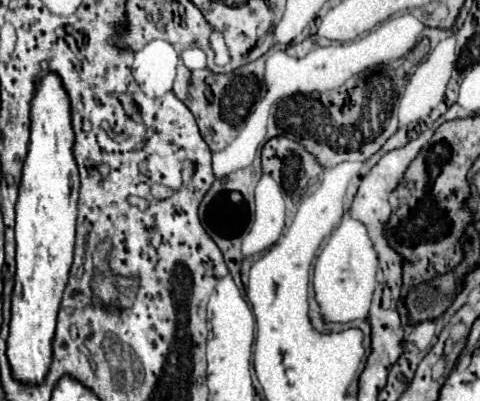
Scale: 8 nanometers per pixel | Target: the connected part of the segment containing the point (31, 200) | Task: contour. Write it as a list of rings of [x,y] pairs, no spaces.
[[[48,71],[38,79],[34,87],[34,97],[30,101],[30,143],[28,143],[28,153],[22,167],[22,179],[20,179],[18,201],[16,201],[16,227],[14,227],[16,277],[14,277],[14,293],[12,293],[8,361],[18,381],[32,381],[32,383],[44,381],[44,373],[48,373],[48,361],[52,361],[52,337],[56,329],[56,315],[58,315],[66,281],[68,281],[70,265],[72,265],[74,233],[76,233],[76,205],[78,205],[80,177],[78,177],[78,167],[76,167],[72,147],[74,147],[74,129],[72,129],[70,97],[64,89],[60,75],[54,71]]]

